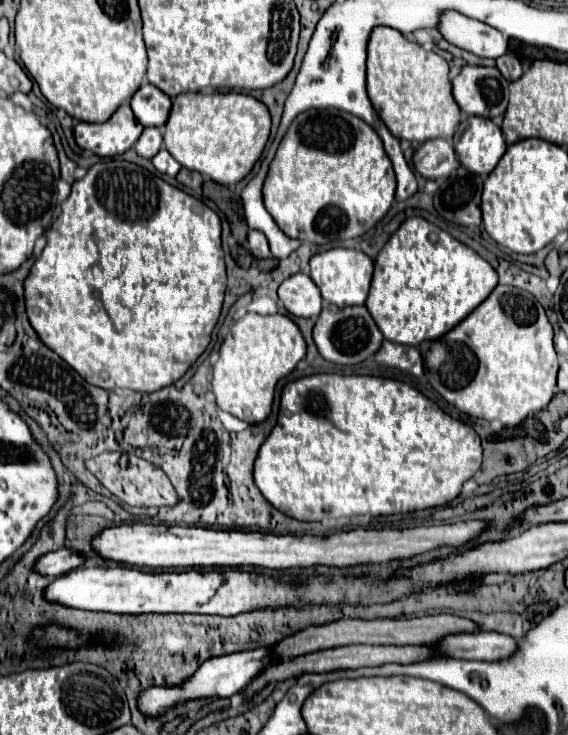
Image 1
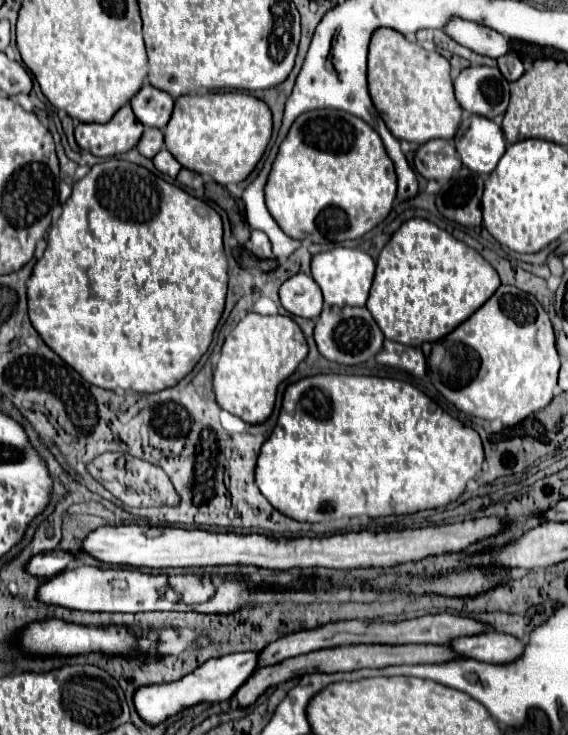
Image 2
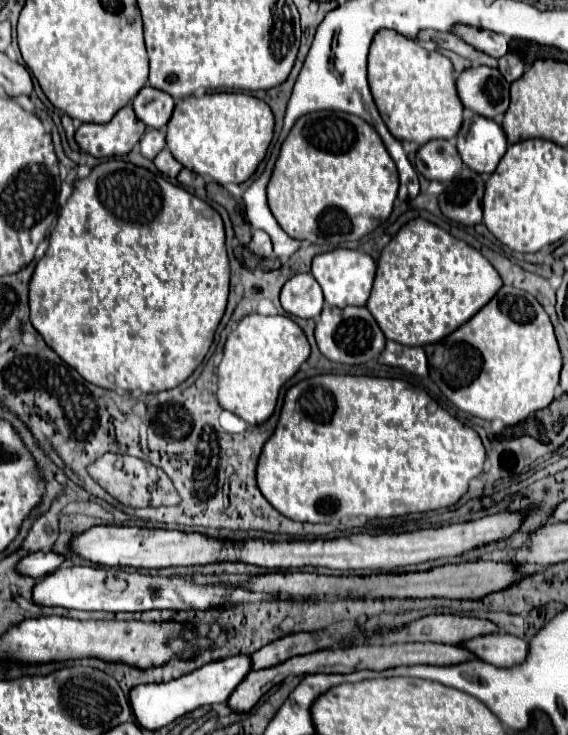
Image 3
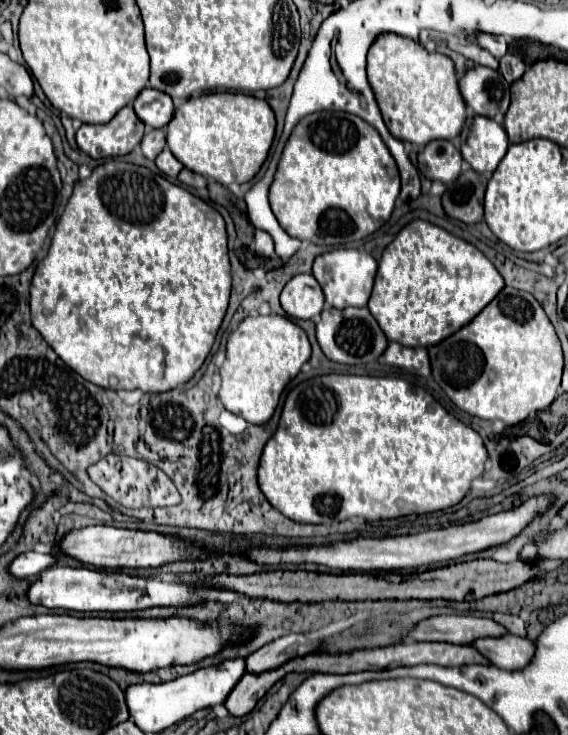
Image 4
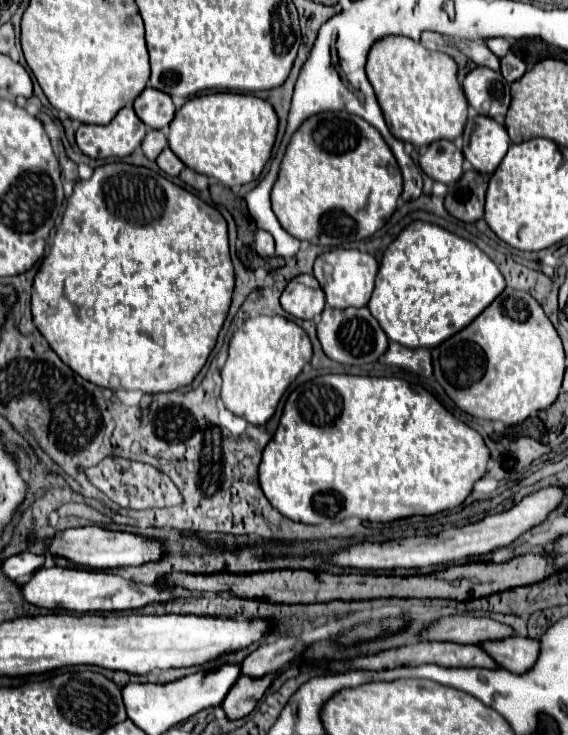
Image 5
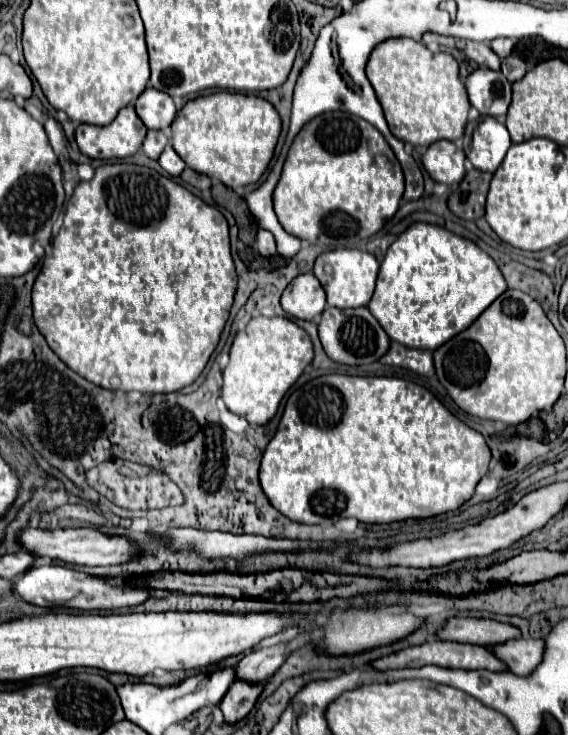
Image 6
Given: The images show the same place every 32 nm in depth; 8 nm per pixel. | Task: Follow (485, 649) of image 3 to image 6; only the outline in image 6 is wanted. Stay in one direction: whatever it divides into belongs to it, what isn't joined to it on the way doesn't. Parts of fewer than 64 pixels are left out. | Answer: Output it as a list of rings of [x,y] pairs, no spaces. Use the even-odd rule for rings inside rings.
[[[514,638],[502,644],[492,644],[488,646],[500,662],[508,666],[510,672],[518,676],[528,676],[540,664],[540,654],[544,652],[544,640],[526,640],[526,638]]]

